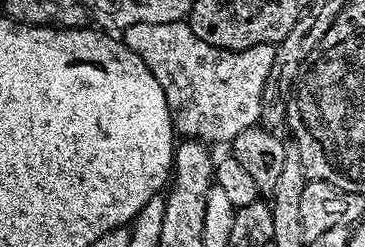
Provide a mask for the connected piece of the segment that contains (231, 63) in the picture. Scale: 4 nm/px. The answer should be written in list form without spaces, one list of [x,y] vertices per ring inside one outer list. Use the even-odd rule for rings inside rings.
[[[185,21],[172,24],[132,24],[121,31],[120,37],[148,68],[156,80],[160,80],[160,88],[164,88],[164,96],[168,100],[170,118],[174,121],[175,131],[183,139],[197,140],[207,144],[214,142],[233,143],[244,128],[259,125],[262,120],[262,97],[266,91],[268,72],[272,72],[274,46],[256,44],[247,50],[221,50],[212,44],[204,44],[196,32]]]

